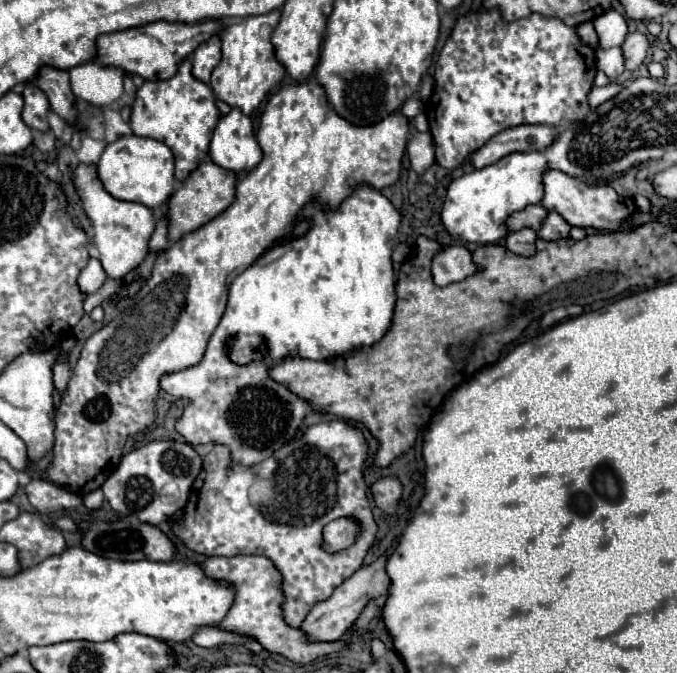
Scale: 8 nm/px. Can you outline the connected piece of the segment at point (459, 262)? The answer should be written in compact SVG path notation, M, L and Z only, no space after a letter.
M447 245L439 253L435 253L431 273L439 287L463 281L465 277L473 275L471 253L463 245Z

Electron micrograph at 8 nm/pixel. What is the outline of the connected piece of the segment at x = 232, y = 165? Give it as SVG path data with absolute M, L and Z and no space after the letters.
M233 107L215 125L209 157L213 163L229 171L251 171L261 161L261 147L257 145L251 119Z

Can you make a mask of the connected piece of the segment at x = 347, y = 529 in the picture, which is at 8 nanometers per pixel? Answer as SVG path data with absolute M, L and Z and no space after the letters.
M337 519L337 521L331 521L331 523L323 529L325 549L329 549L329 553L347 549L347 547L353 545L353 541L355 541L357 529L359 529L359 525L357 525L353 519Z

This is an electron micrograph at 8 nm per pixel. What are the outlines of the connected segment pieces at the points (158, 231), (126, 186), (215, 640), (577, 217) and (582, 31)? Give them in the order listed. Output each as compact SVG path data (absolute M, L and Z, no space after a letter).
M161 219L157 223L157 227L155 227L155 231L149 239L149 247L155 249L155 251L157 249L167 249L167 221L165 219Z
M119 137L117 141L109 143L99 159L99 179L103 181L105 189L123 201L137 201L147 207L157 207L169 199L175 189L175 165L173 165L171 149L149 137Z
M199 627L193 635L191 635L191 641L199 647L217 647L217 645L225 645L225 643L235 643L235 645L243 645L249 649L251 645L251 651L255 653L261 653L261 647L251 641L251 639L243 639L235 633L229 633L229 631L221 631L217 627Z
M547 171L543 177L543 185L545 185L545 197L541 205L549 211L559 213L573 227L581 227L581 229L593 227L599 231L617 231L633 213L633 205L635 205L633 199L621 197L609 185L589 187L581 183L579 179L573 179L561 171Z
M591 21L578 25L577 34L579 35L580 39L583 39L583 41L587 43L587 45L597 47L597 33Z

